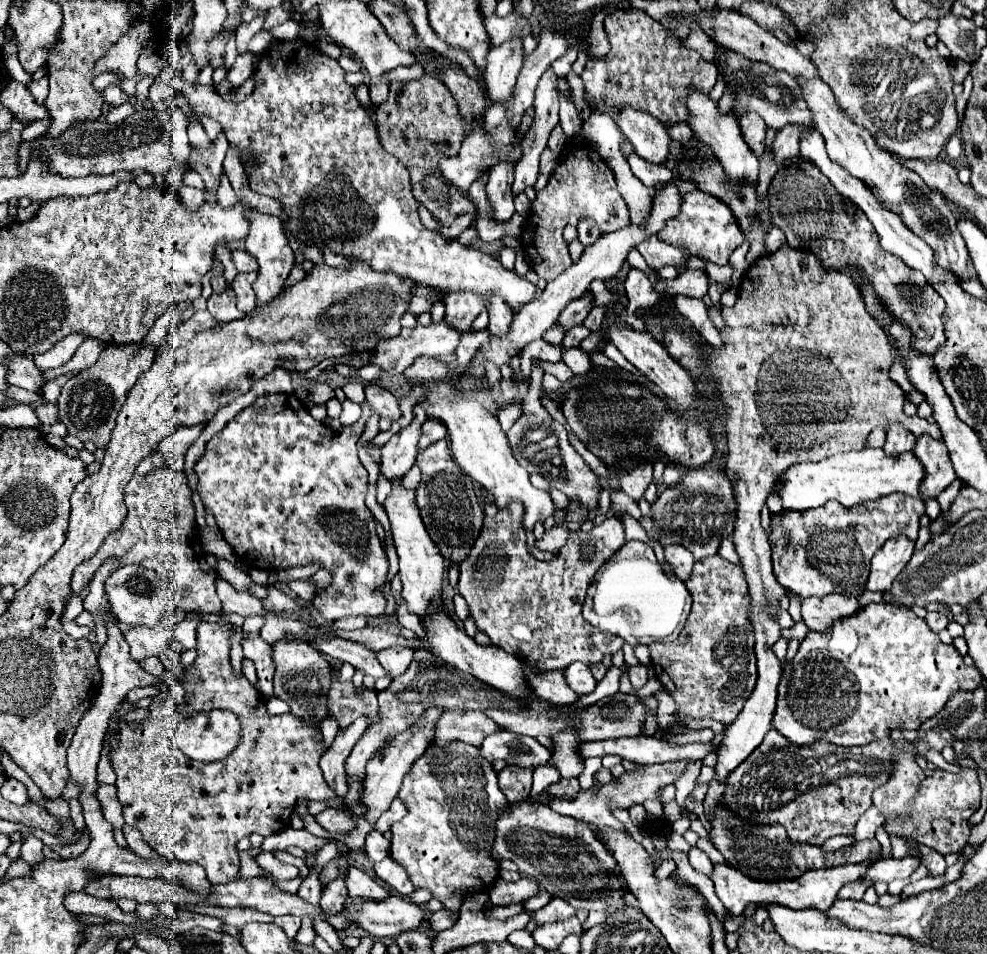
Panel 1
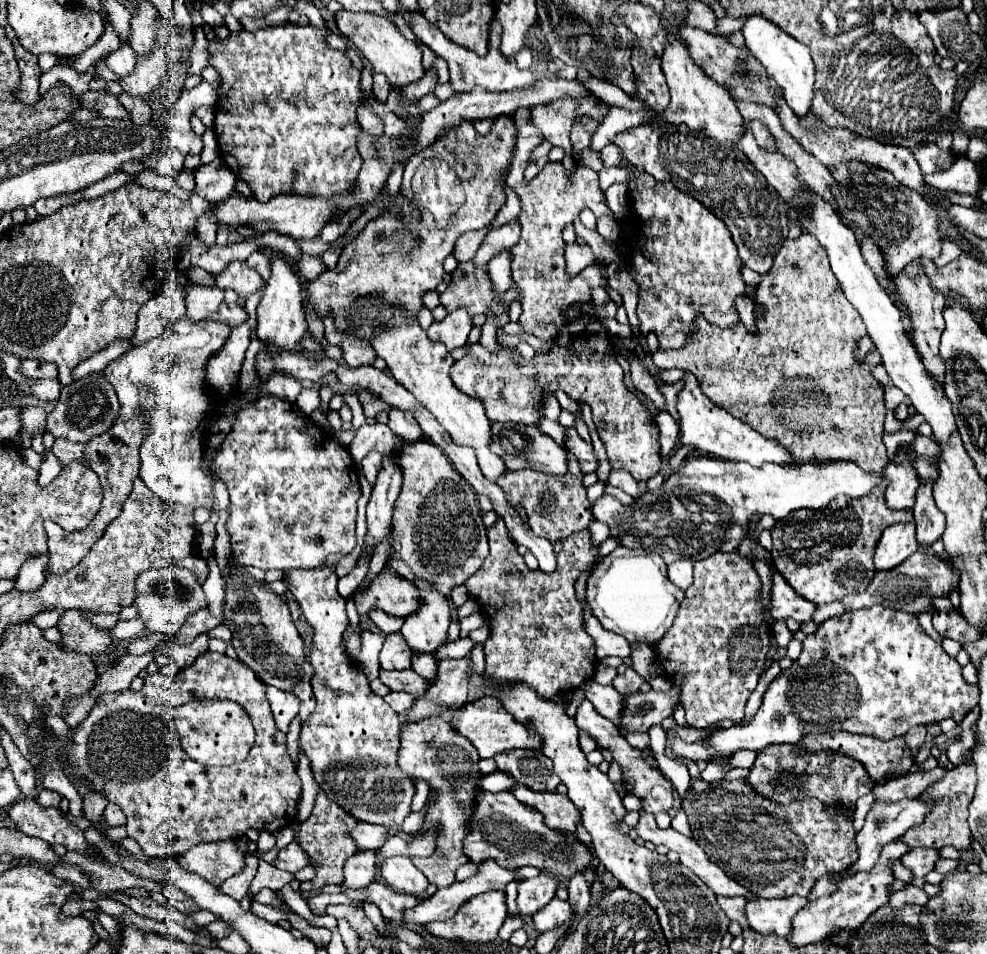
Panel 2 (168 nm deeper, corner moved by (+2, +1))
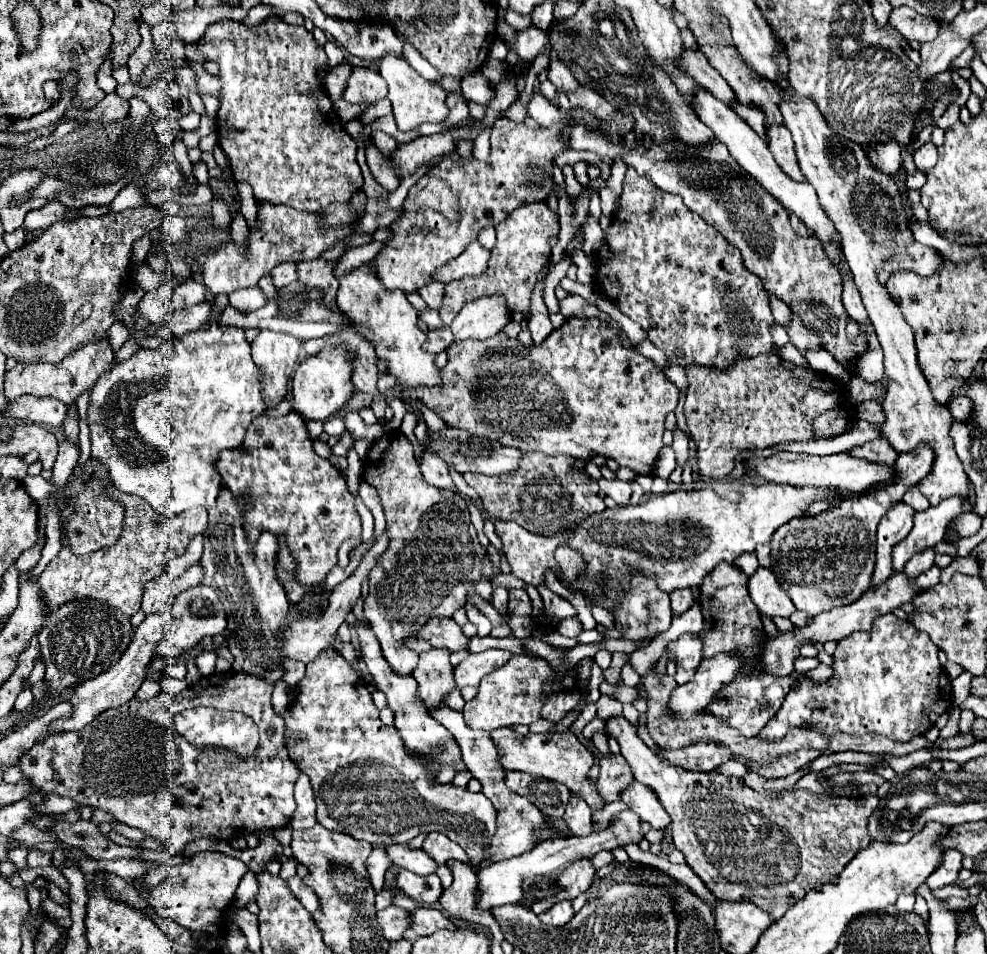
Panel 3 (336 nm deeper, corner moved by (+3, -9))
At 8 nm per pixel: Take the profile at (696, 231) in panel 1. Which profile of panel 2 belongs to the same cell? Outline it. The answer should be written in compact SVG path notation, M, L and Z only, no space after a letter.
M633 169L633 179L629 181L631 195L631 225L635 231L627 233L627 239L621 239L623 259L631 269L635 269L635 279L639 283L639 329L643 335L655 331L661 349L683 347L685 337L689 333L691 321L697 313L703 313L709 323L719 327L729 327L739 321L735 309L735 295L745 295L745 281L741 279L741 261L731 241L731 233L719 217L715 217L703 203L693 199L691 195L677 189L673 183L657 183L651 175Z

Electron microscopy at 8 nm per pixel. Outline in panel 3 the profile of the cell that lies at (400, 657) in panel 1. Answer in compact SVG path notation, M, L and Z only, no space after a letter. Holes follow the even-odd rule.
M381 394L374 396L371 408L377 418L377 422L384 427L384 433L372 443L366 459L364 459L364 471L362 477L378 491L388 527L388 549L386 553L382 553L382 557L378 559L378 563L370 569L370 593L364 601L364 617L370 621L372 631L376 633L380 645L382 645L382 653L386 657L386 661L392 665L394 671L408 675L414 671L416 663L418 663L418 653L412 651L410 647L406 647L408 639L416 639L418 637L418 623L424 623L426 619L432 617L452 617L458 609L464 607L466 603L466 589L470 585L470 581L478 583L478 587L482 587L486 583L486 589L490 585L490 581L480 581L482 575L482 545L478 541L476 529L470 521L470 513L466 507L466 501L462 495L454 495L450 491L432 487L424 481L420 467L414 459L414 449L410 439L400 431L400 429L388 429L388 421L384 418L387 402ZM420 609L430 609L430 615L426 615Z

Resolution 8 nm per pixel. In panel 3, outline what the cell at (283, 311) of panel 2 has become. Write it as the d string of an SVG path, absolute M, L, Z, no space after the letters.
M260 331L252 343L252 359L262 369L262 399L274 409L290 395L290 375L296 371L300 341L290 335Z

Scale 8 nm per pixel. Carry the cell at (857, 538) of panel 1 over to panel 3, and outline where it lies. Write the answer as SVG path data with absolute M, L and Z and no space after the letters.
M920 445L920 447L916 447L912 453L900 453L900 457L898 457L898 465L896 465L896 469L900 471L898 473L898 479L896 479L896 483L892 483L892 485L888 485L888 487L878 487L878 489L872 489L872 491L866 491L864 495L860 495L860 497L854 497L854 499L846 499L846 501L842 501L840 503L840 507L836 507L836 509L832 509L832 511L826 511L826 513L820 513L820 515L816 515L816 517L798 517L798 519L792 519L790 523L786 523L786 525L782 525L774 535L772 535L772 553L770 553L770 557L772 557L772 565L770 565L770 569L774 571L774 575L778 577L778 581L780 581L780 585L782 585L782 589L786 591L786 595L792 599L792 603L796 605L796 609L798 611L804 611L804 613L808 613L810 617L816 617L818 613L822 613L822 611L830 611L832 607L840 607L840 605L846 605L846 603L854 603L856 599L860 599L862 597L862 593L864 591L868 591L870 589L870 581L872 581L872 571L874 571L874 535L876 535L876 527L878 527L878 523L880 523L880 519L884 517L884 513L894 505L894 503L898 503L898 501L902 501L902 495L914 485L914 483L918 483L918 481L922 481L928 473L930 473L930 467L932 467L932 461L934 461L934 451L930 451L930 447L926 447L926 445Z

